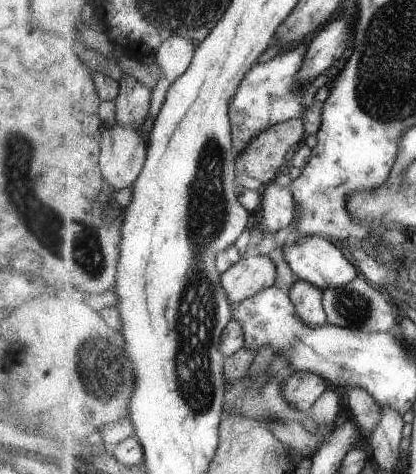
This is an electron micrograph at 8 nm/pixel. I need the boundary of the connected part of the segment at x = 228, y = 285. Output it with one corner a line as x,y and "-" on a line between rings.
246,255
221,275
221,282
231,303
242,303
250,297
276,285
278,271
266,255

